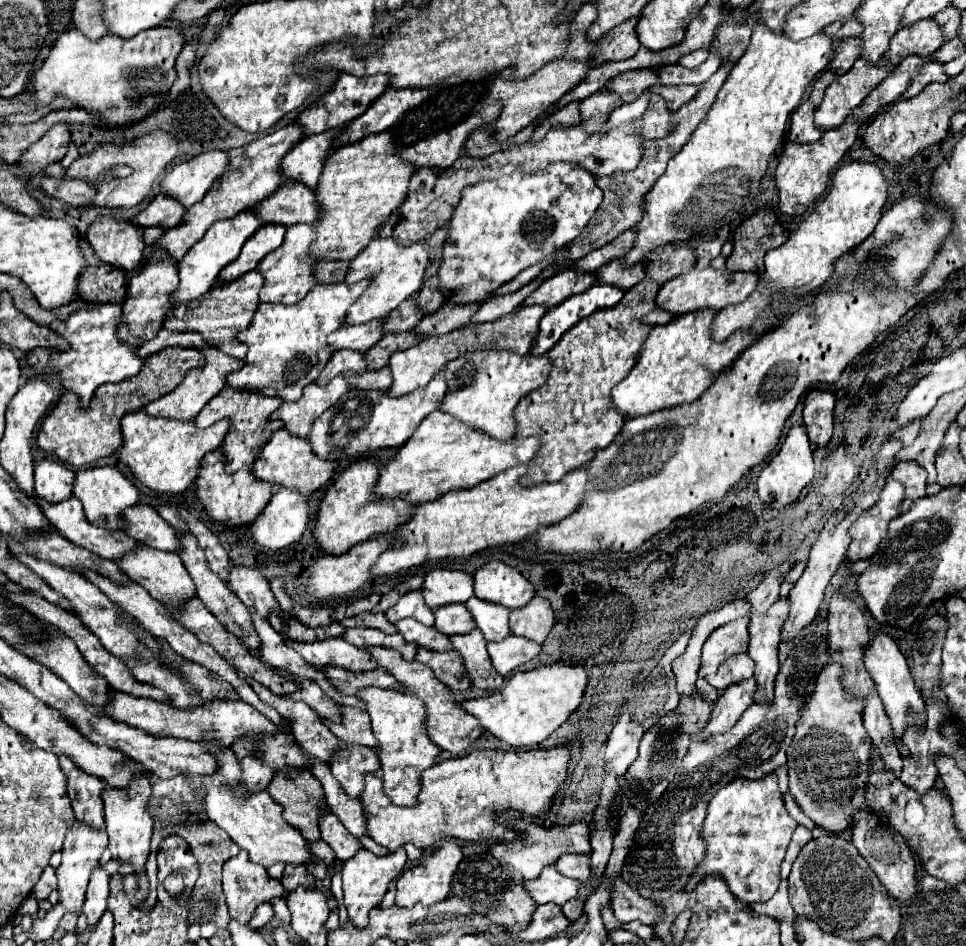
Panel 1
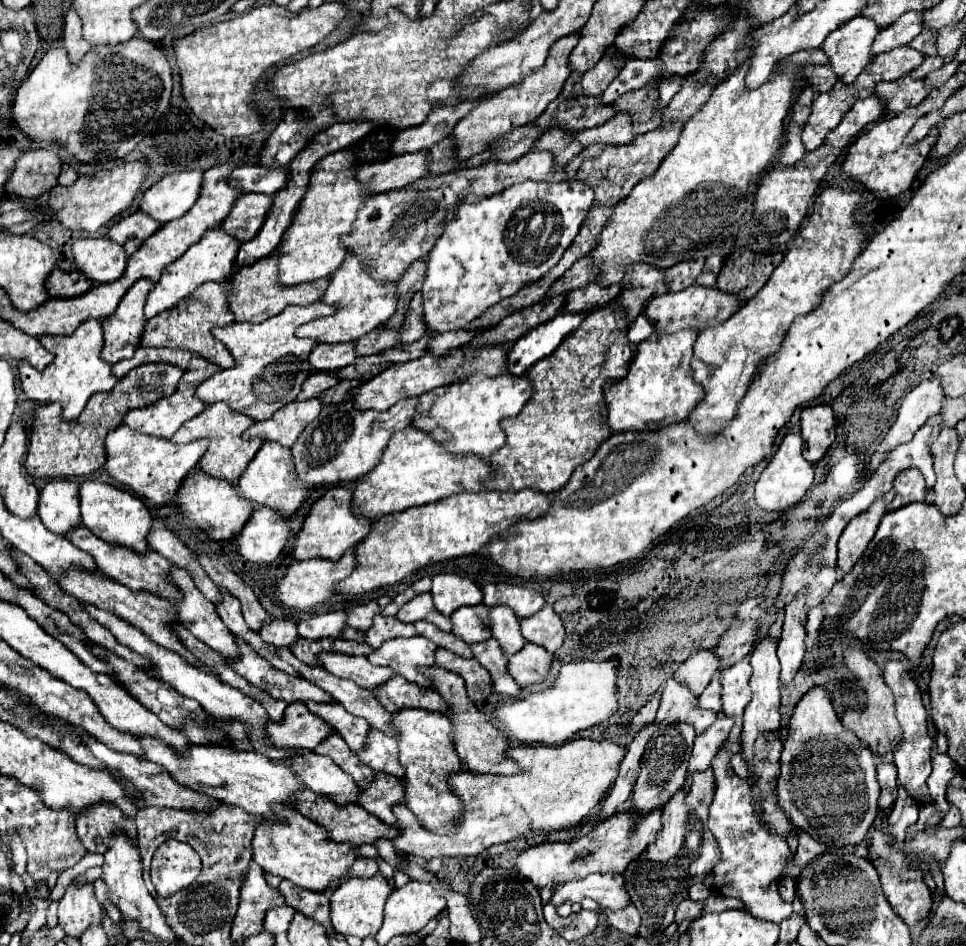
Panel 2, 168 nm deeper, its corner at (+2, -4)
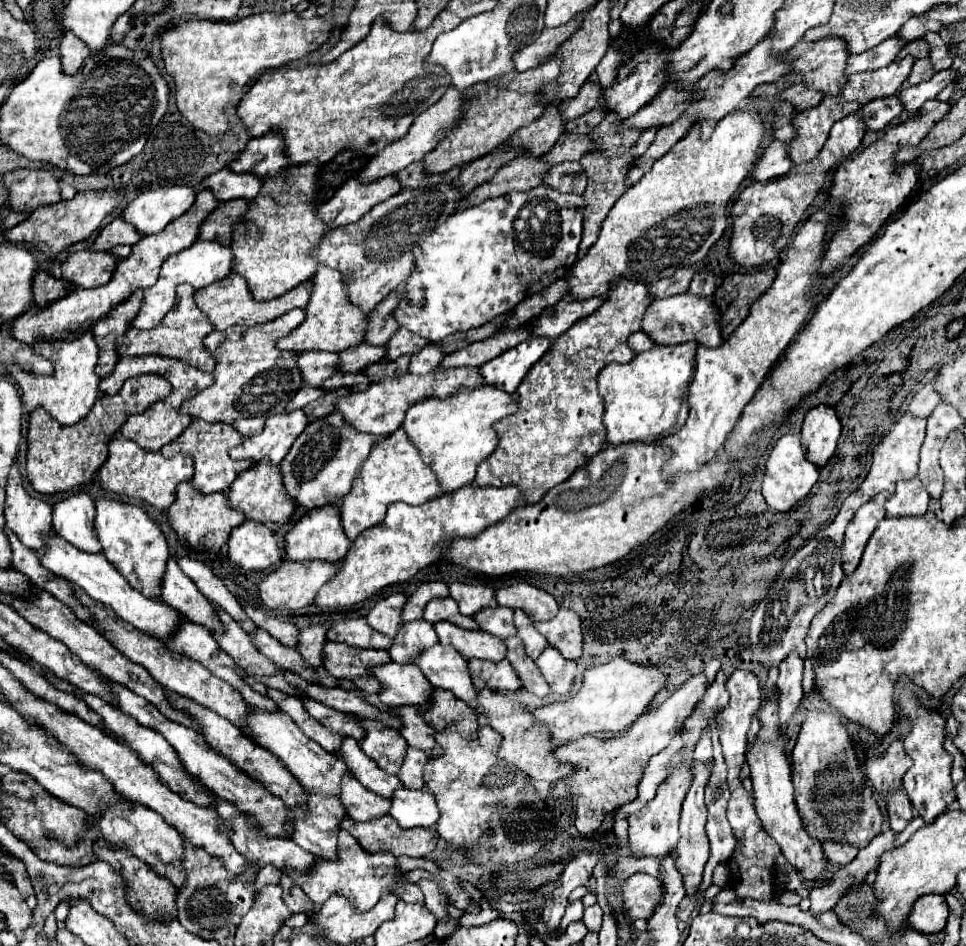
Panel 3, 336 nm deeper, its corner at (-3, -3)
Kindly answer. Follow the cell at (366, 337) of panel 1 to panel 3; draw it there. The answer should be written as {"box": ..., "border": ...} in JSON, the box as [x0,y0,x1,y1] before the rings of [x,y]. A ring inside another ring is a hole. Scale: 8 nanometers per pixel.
{"box":[298,351,338,387],"border":[[[306,351],[298,355],[298,367],[304,383],[320,387],[324,379],[338,371],[338,355],[326,351]]]}

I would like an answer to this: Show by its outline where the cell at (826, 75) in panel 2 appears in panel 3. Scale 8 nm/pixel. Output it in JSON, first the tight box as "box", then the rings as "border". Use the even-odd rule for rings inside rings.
{"box":[780,83,822,111],"border":[[[798,83],[784,89],[780,93],[780,101],[788,101],[794,107],[794,111],[806,111],[810,107],[816,107],[822,101],[822,93],[806,89],[802,83]]]}

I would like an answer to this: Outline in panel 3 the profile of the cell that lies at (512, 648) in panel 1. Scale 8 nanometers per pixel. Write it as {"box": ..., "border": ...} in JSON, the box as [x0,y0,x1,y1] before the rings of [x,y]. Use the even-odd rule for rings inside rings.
{"box":[536,647,576,695],"border":[[[546,647],[536,659],[536,665],[554,693],[568,695],[572,691],[576,679],[576,661],[568,661],[554,647]]]}

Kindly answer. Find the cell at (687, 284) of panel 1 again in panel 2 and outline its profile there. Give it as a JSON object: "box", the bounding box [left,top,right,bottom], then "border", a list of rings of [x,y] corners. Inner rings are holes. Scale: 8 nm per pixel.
{"box":[645,284,741,334],"border":[[[693,284],[681,292],[667,292],[661,296],[653,296],[645,308],[645,316],[655,324],[659,334],[671,334],[681,328],[695,328],[703,330],[707,326],[715,326],[725,322],[731,314],[741,308],[741,300],[737,296],[729,296],[729,292],[721,292],[717,286],[701,286]]]}

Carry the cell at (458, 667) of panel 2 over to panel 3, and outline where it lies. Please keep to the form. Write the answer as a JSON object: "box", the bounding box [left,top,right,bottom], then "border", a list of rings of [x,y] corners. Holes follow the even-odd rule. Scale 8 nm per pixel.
{"box":[470,659,522,691],"border":[[[470,659],[470,673],[476,689],[488,687],[492,691],[518,691],[522,687],[518,673],[514,671],[514,667],[510,667],[508,659],[500,663]]]}

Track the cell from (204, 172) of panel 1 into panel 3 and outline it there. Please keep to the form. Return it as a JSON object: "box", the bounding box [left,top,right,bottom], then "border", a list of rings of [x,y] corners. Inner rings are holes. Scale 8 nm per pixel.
{"box":[122,185,194,235],"border":[[[170,185],[140,193],[122,211],[122,219],[140,235],[160,233],[168,223],[182,217],[194,203],[194,193],[184,185]]]}

